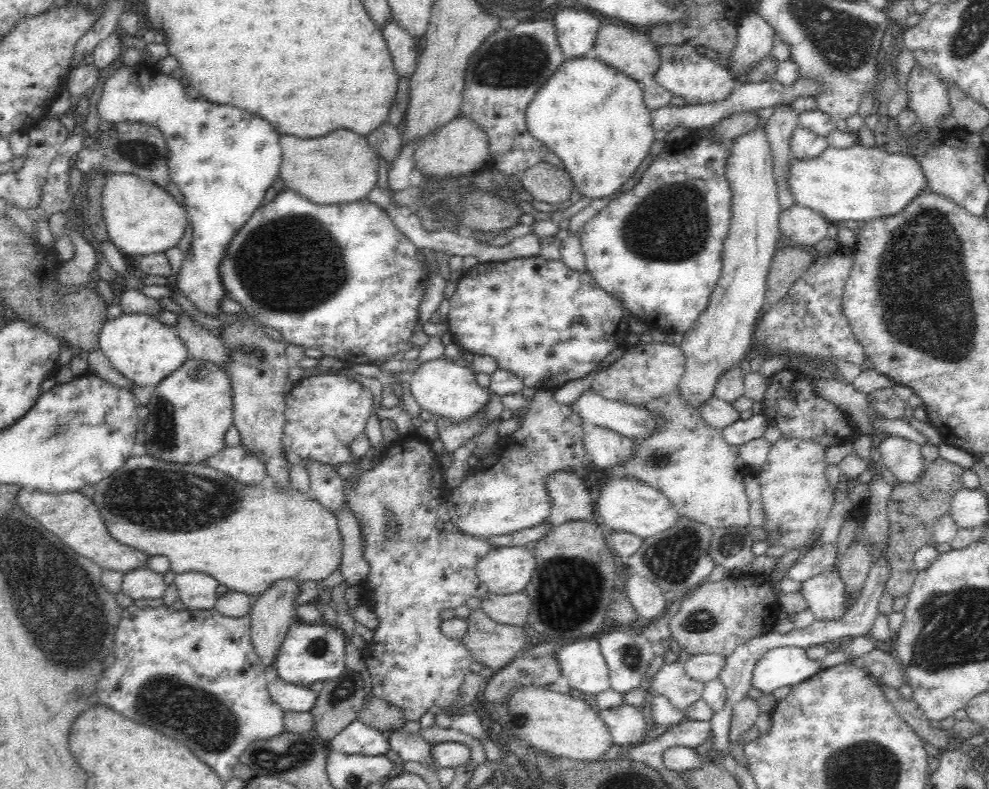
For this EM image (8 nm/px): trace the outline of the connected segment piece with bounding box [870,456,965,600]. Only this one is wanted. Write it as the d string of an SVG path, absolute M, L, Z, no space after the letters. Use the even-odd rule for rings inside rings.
M939 456L928 463L918 480L897 482L893 486L890 499L886 504L886 511L888 511L886 546L882 550L877 550L875 544L870 542L870 547L872 547L870 564L873 565L876 561L884 559L884 561L888 561L888 567L890 567L882 594L888 593L893 600L901 596L908 596L917 575L913 556L919 548L930 542L935 520L949 514L954 494L963 488L962 474L964 471L964 467Z

